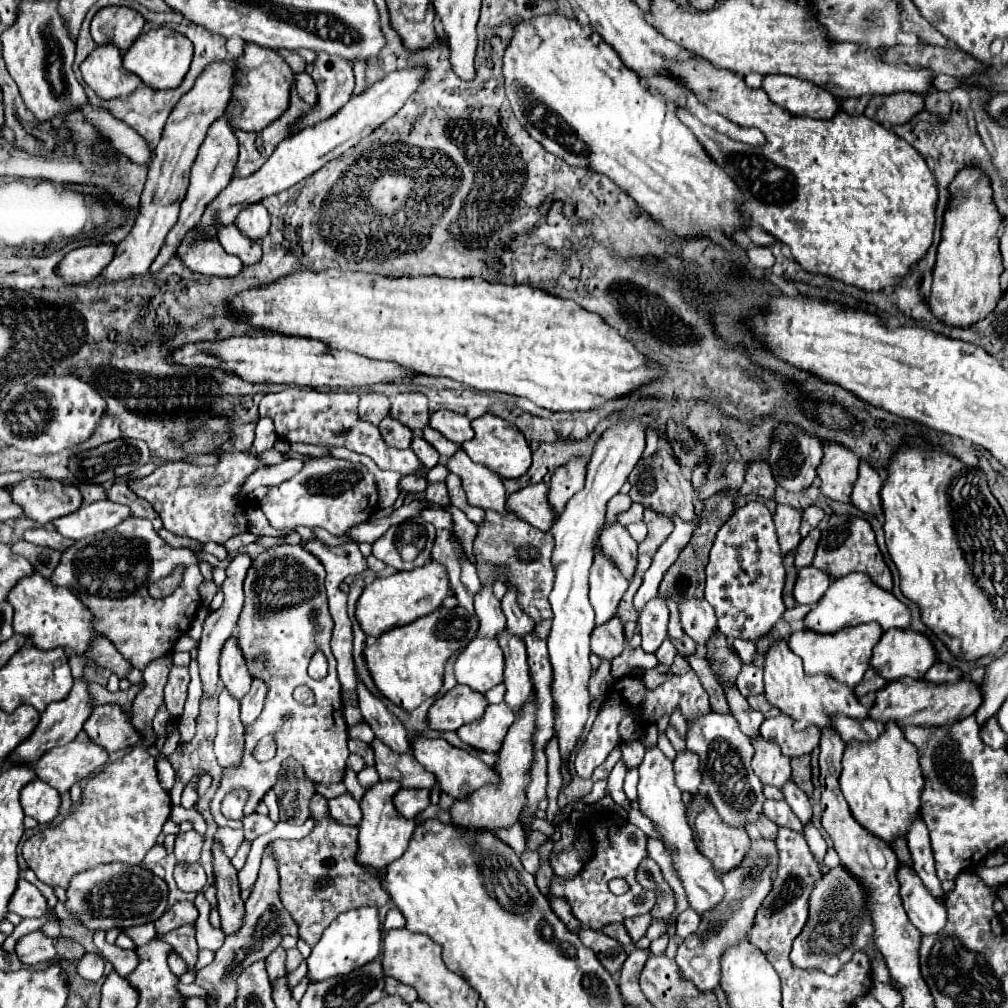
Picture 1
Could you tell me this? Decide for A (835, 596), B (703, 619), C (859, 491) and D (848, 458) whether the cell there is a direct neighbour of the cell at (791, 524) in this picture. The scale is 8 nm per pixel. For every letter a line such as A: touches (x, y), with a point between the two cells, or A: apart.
A: apart
B: apart
C: apart
D: apart

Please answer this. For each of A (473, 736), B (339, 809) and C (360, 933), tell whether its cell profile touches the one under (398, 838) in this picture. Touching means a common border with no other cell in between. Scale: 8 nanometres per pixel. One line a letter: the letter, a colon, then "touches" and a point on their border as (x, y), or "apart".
A: apart
B: touches (361, 814)
C: apart

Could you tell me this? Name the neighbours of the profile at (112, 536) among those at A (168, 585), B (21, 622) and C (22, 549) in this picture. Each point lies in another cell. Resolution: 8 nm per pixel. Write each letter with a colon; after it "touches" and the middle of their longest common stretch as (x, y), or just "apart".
A: touches (165, 577)
B: touches (80, 601)
C: touches (56, 566)

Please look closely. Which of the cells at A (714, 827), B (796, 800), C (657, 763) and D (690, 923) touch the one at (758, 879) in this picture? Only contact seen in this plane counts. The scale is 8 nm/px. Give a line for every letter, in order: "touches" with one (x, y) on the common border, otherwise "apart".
A: touches (741, 863)
B: apart
C: touches (720, 902)
D: touches (695, 931)

